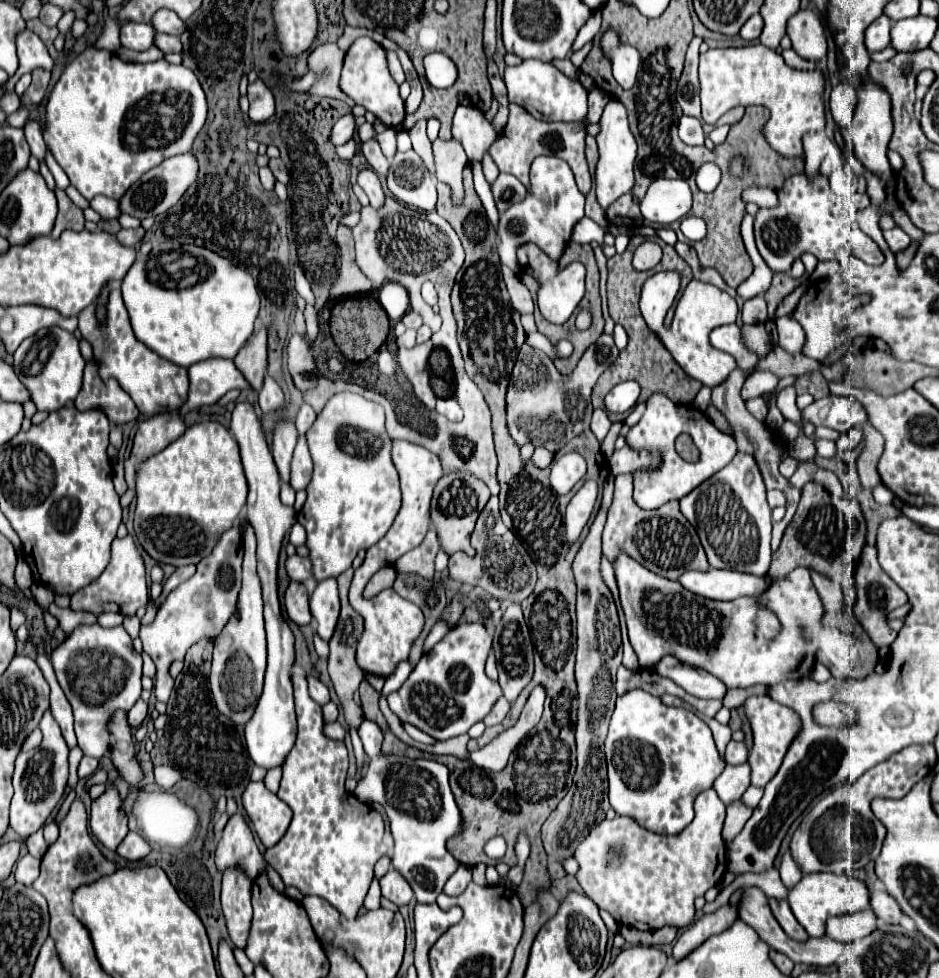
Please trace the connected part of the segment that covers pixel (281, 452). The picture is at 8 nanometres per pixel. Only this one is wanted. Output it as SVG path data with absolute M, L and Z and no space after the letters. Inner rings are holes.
M279 419L273 427L273 439L271 439L271 455L277 465L277 471L283 481L289 481L289 463L291 455L297 443L297 429L295 423L289 419Z

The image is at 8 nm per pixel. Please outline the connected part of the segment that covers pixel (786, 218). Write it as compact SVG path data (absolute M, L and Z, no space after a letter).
M791 175L777 191L777 197L779 203L771 209L761 207L753 223L757 249L773 273L787 273L793 261L799 259L803 253L813 253L819 261L829 261L835 259L837 251L849 251L871 265L883 261L883 253L879 251L879 247L875 247L875 243L859 231L853 219L847 219L843 215L843 203L831 191L825 175Z

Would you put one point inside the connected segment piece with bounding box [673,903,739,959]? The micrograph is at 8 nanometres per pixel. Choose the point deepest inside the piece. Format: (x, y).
(714, 923)

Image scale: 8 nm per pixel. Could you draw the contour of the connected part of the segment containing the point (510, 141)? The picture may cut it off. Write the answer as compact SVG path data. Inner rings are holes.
M509 103L507 125L505 125L503 133L497 137L497 141L489 147L489 153L491 153L493 161L497 163L499 171L515 175L527 188L530 185L529 167L531 167L533 159L539 155L553 155L553 157L559 157L569 163L581 193L587 195L587 191L591 189L591 175L587 171L587 161L585 161L585 125L583 123L559 125L553 121L551 123L539 121L539 119L531 117L527 111L523 111L523 107Z

